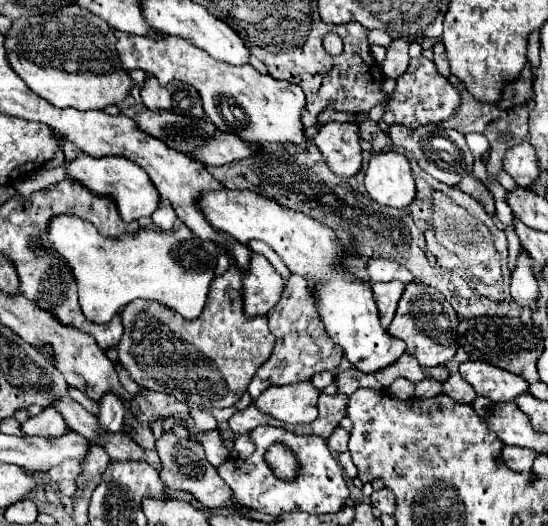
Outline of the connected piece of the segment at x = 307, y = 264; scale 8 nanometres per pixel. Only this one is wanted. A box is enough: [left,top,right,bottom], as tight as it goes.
[199,191,405,371]

